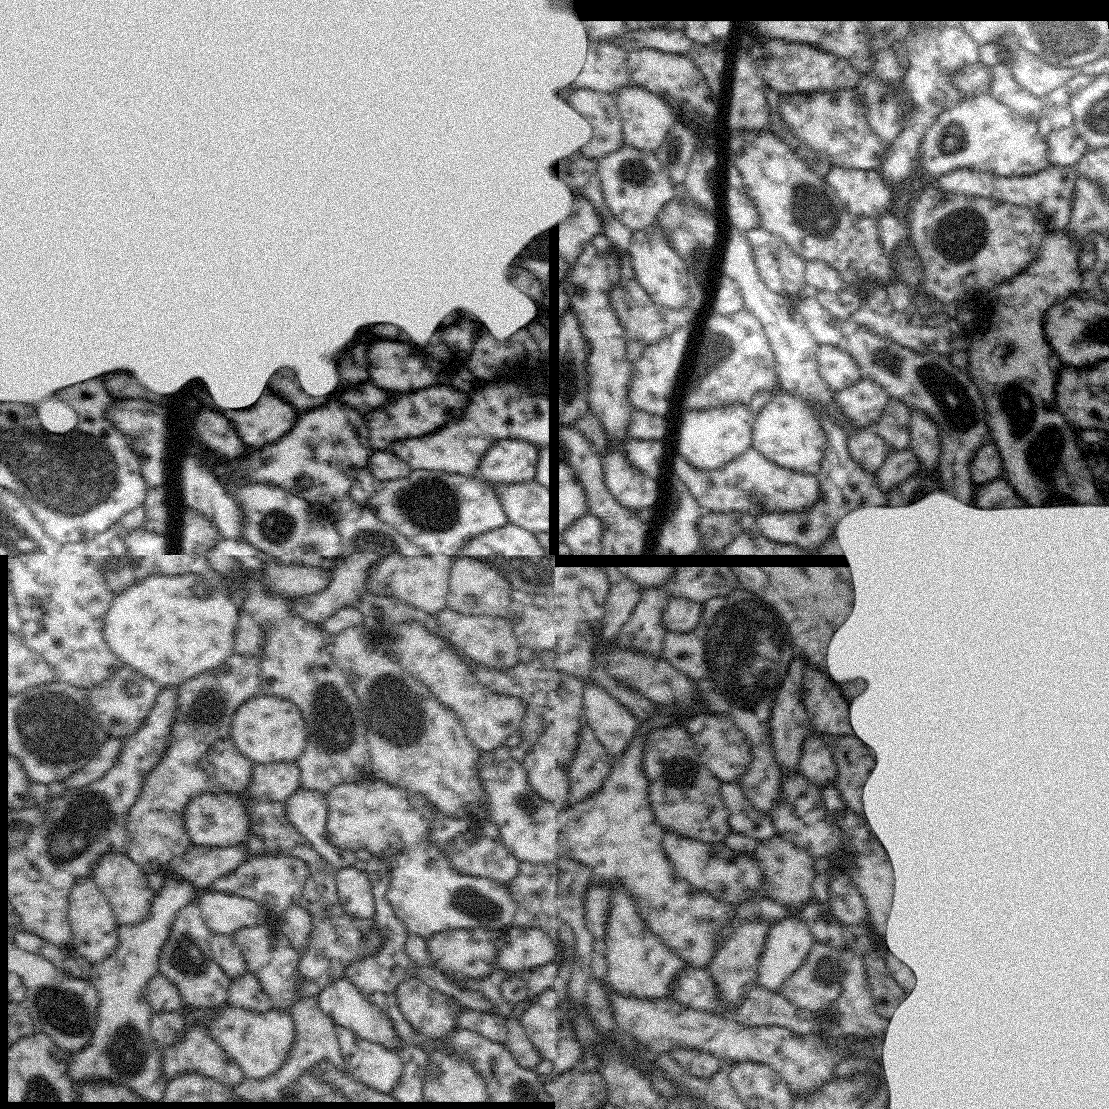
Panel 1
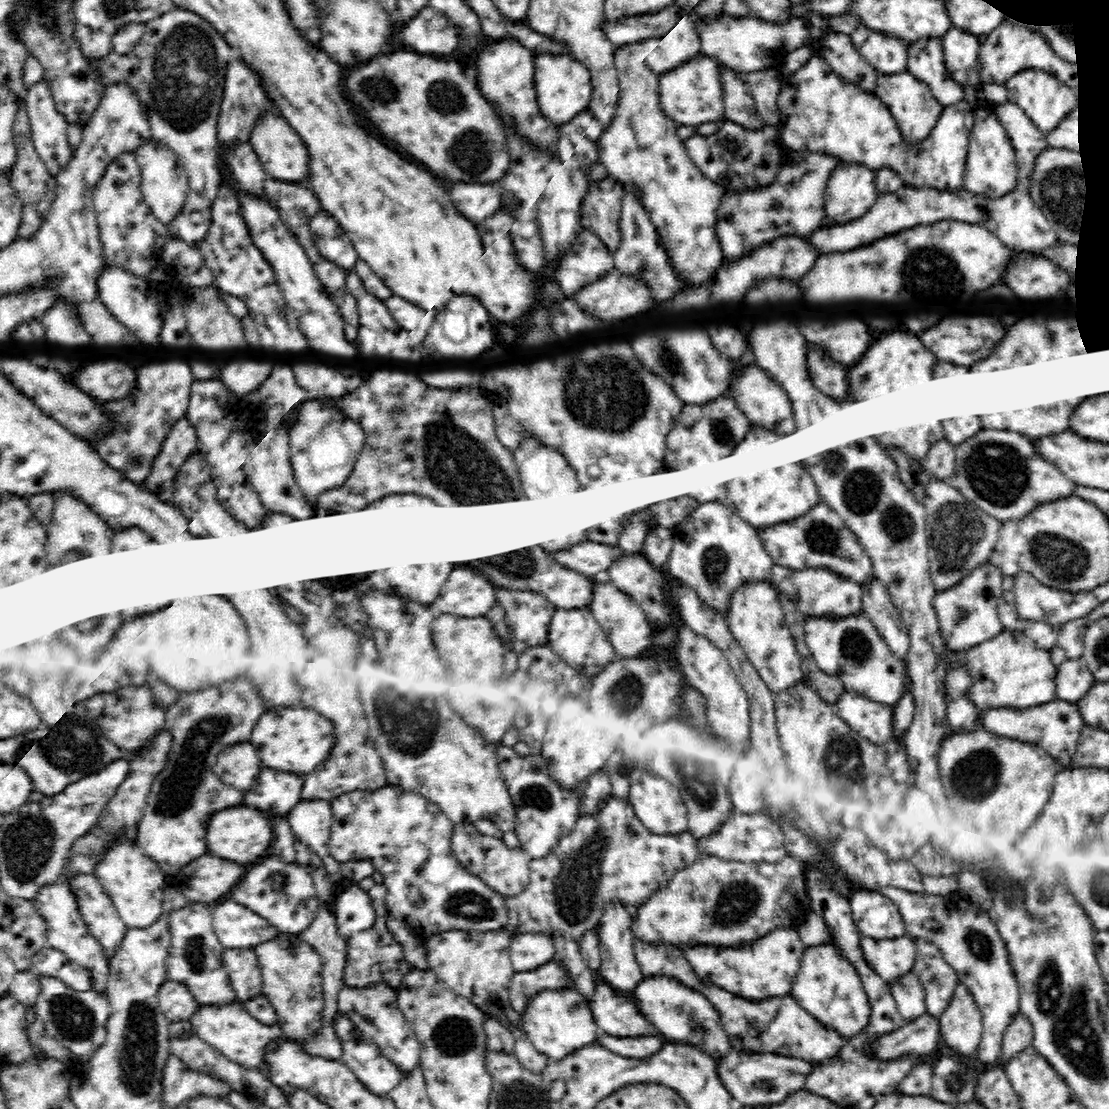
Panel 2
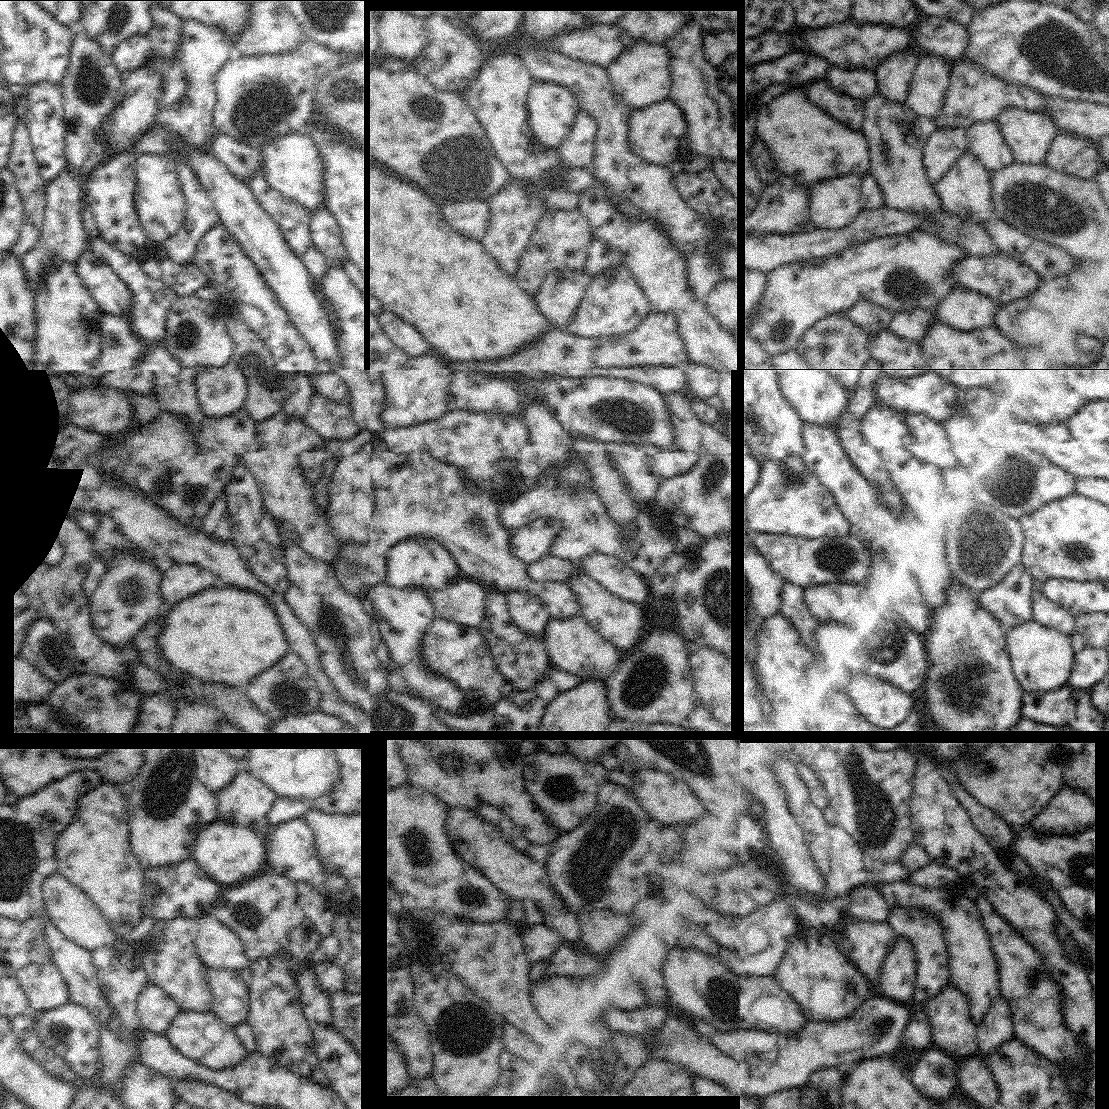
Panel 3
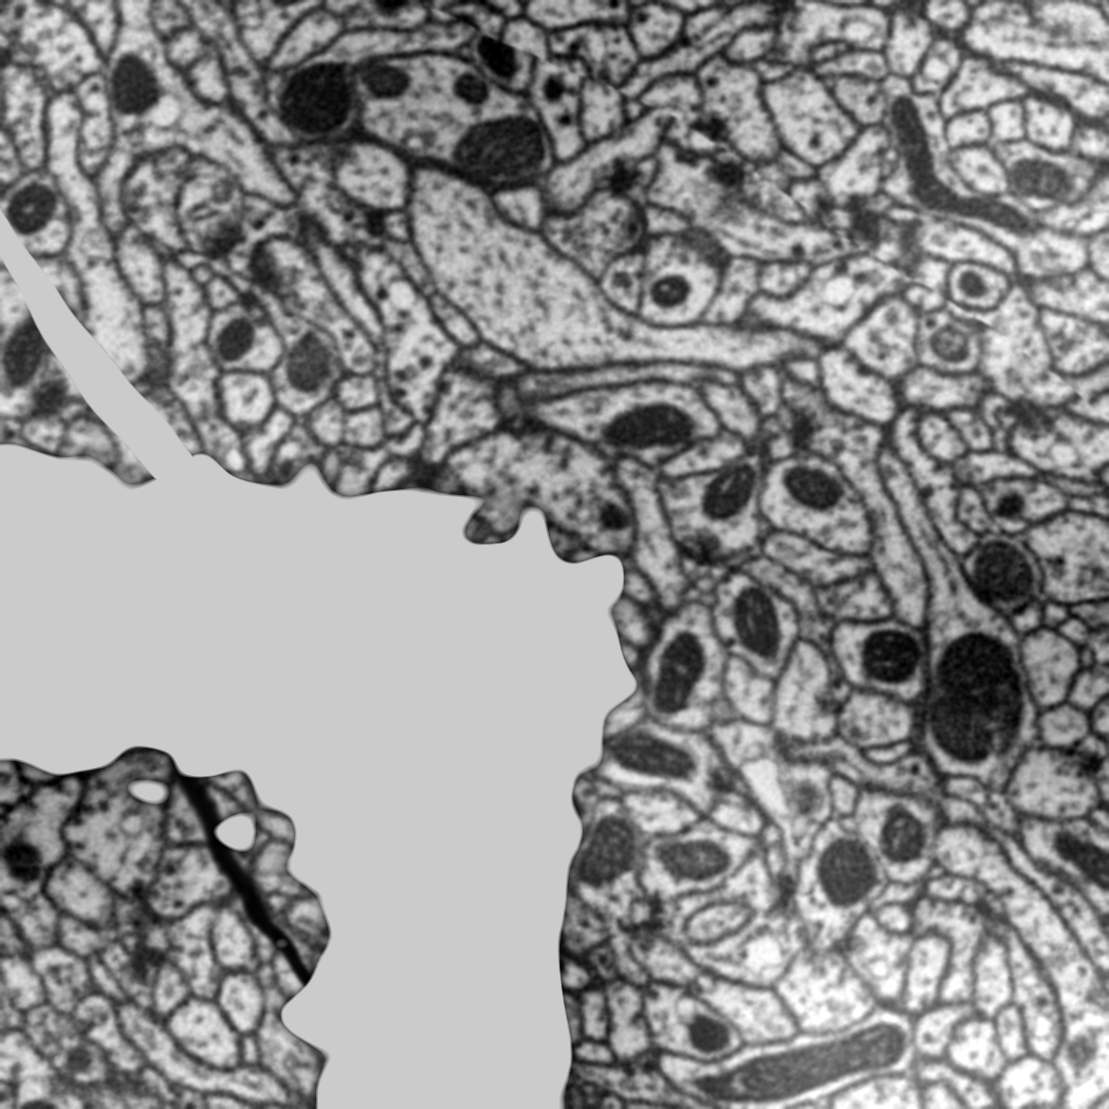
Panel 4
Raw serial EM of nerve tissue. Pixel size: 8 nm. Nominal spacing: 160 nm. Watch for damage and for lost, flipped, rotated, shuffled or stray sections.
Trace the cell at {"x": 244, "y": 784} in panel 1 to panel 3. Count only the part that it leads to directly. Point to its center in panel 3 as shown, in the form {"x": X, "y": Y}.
{"x": 214, "y": 768}

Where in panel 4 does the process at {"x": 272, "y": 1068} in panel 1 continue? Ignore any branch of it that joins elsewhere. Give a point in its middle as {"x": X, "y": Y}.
{"x": 202, "y": 1031}

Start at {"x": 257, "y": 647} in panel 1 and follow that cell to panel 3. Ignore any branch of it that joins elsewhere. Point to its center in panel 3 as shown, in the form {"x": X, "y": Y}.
{"x": 287, "y": 690}

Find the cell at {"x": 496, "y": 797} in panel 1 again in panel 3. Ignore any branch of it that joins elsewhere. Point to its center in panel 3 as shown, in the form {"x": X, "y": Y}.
{"x": 567, "y": 789}

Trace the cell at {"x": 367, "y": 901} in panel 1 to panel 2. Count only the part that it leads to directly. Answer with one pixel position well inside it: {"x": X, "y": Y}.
{"x": 355, "y": 913}

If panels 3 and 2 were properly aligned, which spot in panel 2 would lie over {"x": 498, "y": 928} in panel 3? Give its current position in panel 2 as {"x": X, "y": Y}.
{"x": 490, "y": 935}

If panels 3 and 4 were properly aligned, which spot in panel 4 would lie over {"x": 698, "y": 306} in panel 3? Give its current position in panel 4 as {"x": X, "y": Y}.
{"x": 754, "y": 292}

